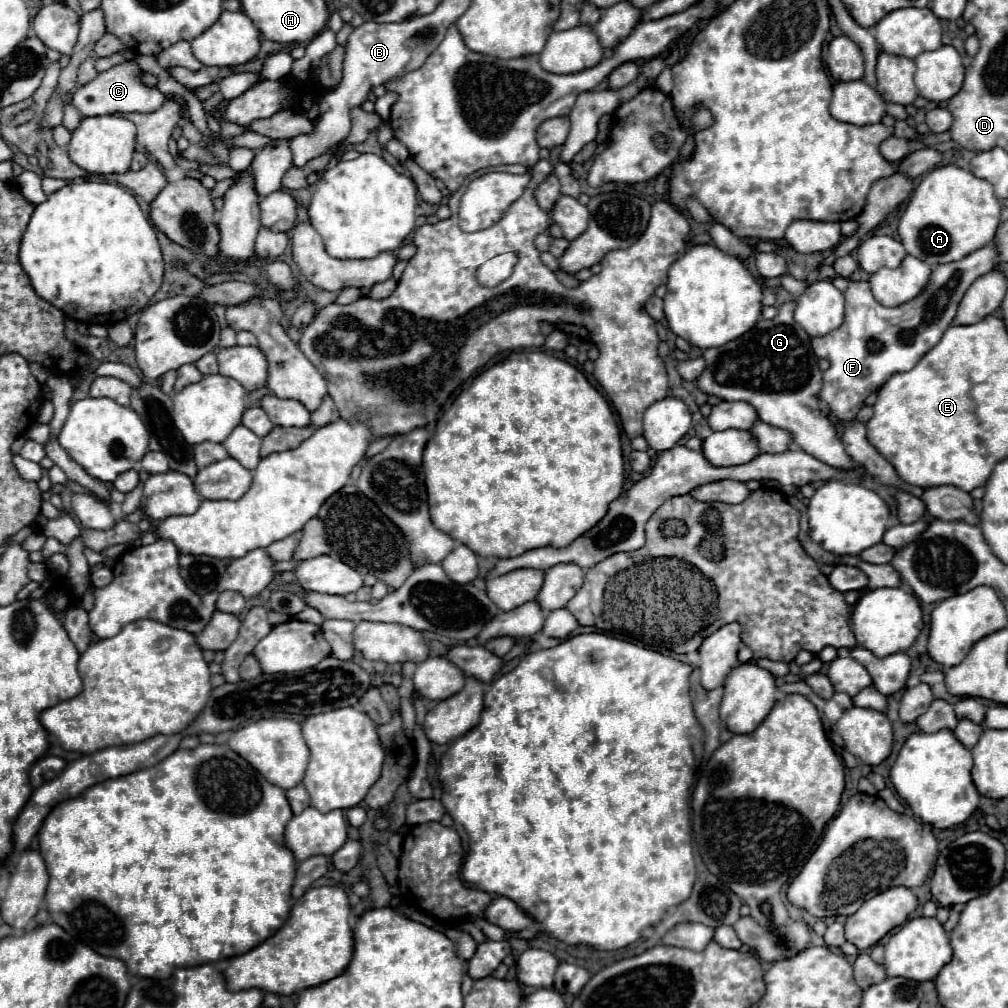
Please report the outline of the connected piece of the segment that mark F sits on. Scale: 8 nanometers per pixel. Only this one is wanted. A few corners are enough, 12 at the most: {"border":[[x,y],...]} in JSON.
{"border":[[985,246],[937,266],[897,308],[849,280],[843,324],[811,340],[831,362],[819,400],[843,426],[951,326],[993,270]]}

